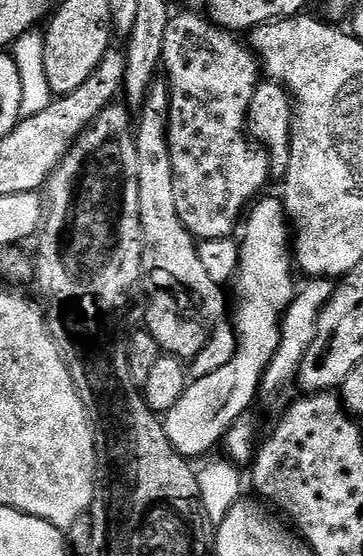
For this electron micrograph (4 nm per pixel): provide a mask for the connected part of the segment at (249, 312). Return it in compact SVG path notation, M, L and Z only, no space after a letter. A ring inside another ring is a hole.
M278 195L266 196L250 209L245 222L247 233L241 236L237 277L239 305L235 308L233 321L237 337L235 354L229 362L225 362L225 366L221 366L221 370L192 379L185 394L181 394L181 402L177 402L177 406L162 417L169 442L188 458L203 456L218 444L220 447L228 430L250 413L247 411L263 387L263 375L279 349L283 315L297 295L296 273L293 271L293 232L289 227L287 210Z

